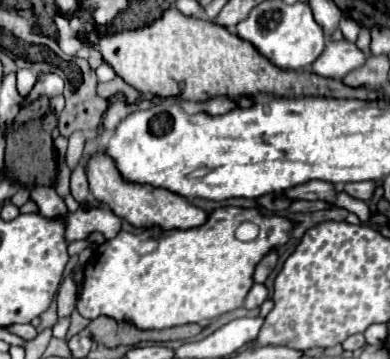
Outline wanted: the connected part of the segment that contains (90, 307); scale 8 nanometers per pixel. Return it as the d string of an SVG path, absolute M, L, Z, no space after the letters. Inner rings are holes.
M221 207L197 229L121 231L111 241L99 245L87 261L77 295L77 311L89 321L105 315L115 321L127 321L137 329L211 321L243 305L253 285L255 265L271 247L285 245L291 229L293 223L285 217L263 217L257 209ZM243 221L253 221L259 227L255 241L241 243L235 239L235 229Z

